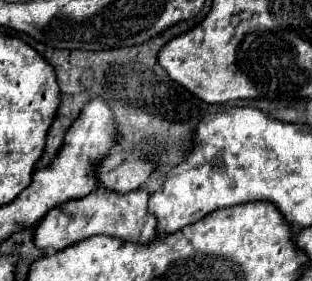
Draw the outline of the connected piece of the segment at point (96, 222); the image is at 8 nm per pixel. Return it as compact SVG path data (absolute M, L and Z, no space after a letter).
M93 190L83 198L69 200L61 206L49 210L43 220L39 220L33 228L33 242L41 250L63 250L91 236L113 236L123 242L133 244L149 244L155 238L155 218L147 214L147 190L135 190L127 194L115 194L107 190Z

